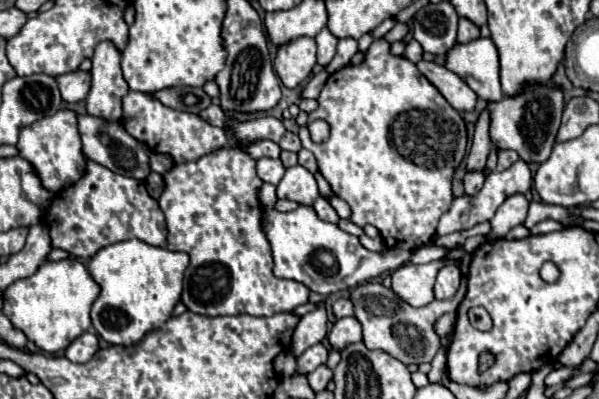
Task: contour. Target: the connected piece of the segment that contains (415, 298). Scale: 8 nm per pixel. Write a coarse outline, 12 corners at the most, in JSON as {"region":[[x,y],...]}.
{"region":[[444,259],[424,266],[404,264],[392,274],[392,290],[412,306],[434,300]]}

